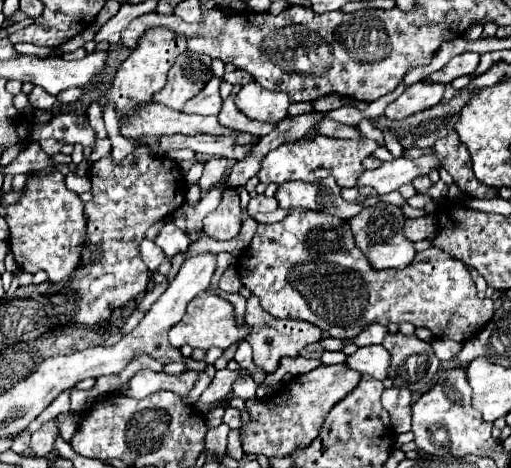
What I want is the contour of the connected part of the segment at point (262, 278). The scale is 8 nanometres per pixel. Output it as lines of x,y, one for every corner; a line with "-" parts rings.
293,208
281,222
275,222
275,224
259,224
251,244
249,244
249,252
243,250
243,254
239,256
237,260
237,272
241,276
241,282
243,286
247,286
259,300
261,300
261,306
273,316
273,318
295,318
295,320
305,320
305,322
311,322
311,324
317,324
323,332
327,332
329,336
333,338
355,338
359,332
363,332
365,326
369,324
383,324
383,326
389,326
389,324
401,324
401,322
411,322
413,326
423,326
427,330
433,332
435,338
439,340
453,340
453,342
465,342
469,340
471,336
475,336
489,320
491,316
495,314
495,306
493,306
493,300
491,298
479,298
477,296
477,288
475,288
475,282
471,278
471,274
467,272
467,266
461,262
461,260
455,260
453,256
447,256
447,252
439,250
439,248
429,248
429,250
423,250
423,252
417,252
415,260
399,270
399,268
385,268
385,270
375,270
371,266
371,262
363,256
363,252
359,252
357,244
355,244
355,238
351,236
351,226
345,222
345,220
339,220
337,216
331,216
331,214
325,214
325,212
317,212
317,210
303,210
303,208

